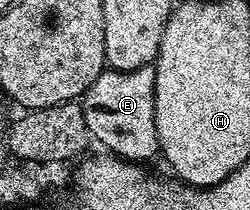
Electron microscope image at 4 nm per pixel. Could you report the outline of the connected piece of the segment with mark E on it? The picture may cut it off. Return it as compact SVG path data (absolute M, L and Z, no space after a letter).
M156 66L140 67L130 71L106 69L80 100L87 129L94 140L102 143L106 152L131 163L148 164L148 159L158 158L159 137L155 129Z

